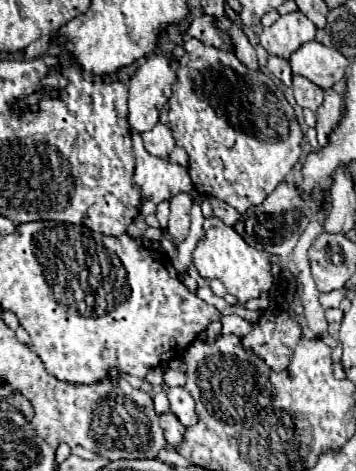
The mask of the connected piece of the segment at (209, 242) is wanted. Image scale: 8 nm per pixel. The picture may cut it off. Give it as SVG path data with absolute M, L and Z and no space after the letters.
M208 217L204 221L204 237L198 241L192 253L192 261L198 273L204 279L218 279L238 301L248 301L270 291L274 283L270 259L272 255L268 251L258 251L250 247L232 227L224 225L218 217Z

